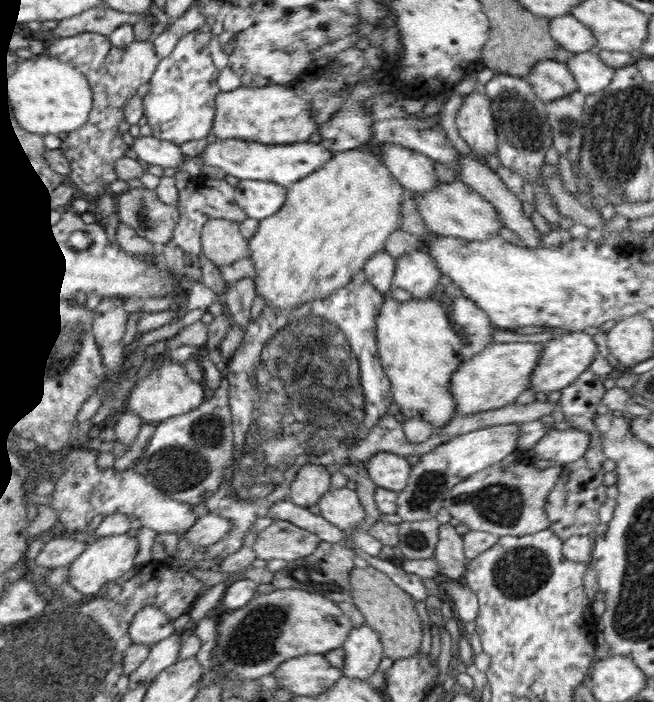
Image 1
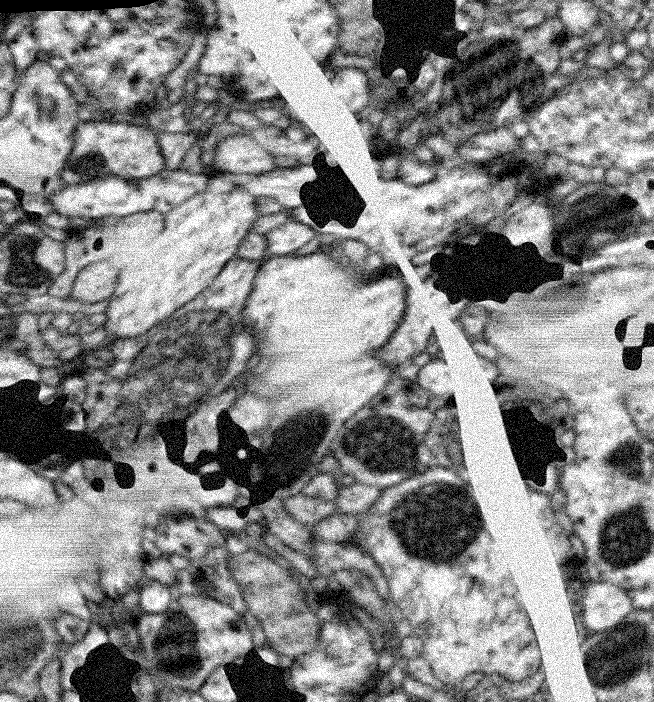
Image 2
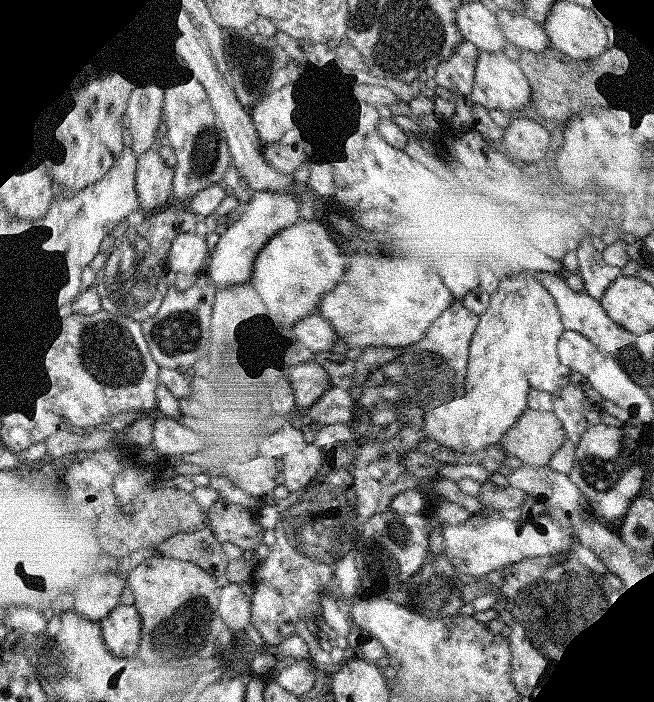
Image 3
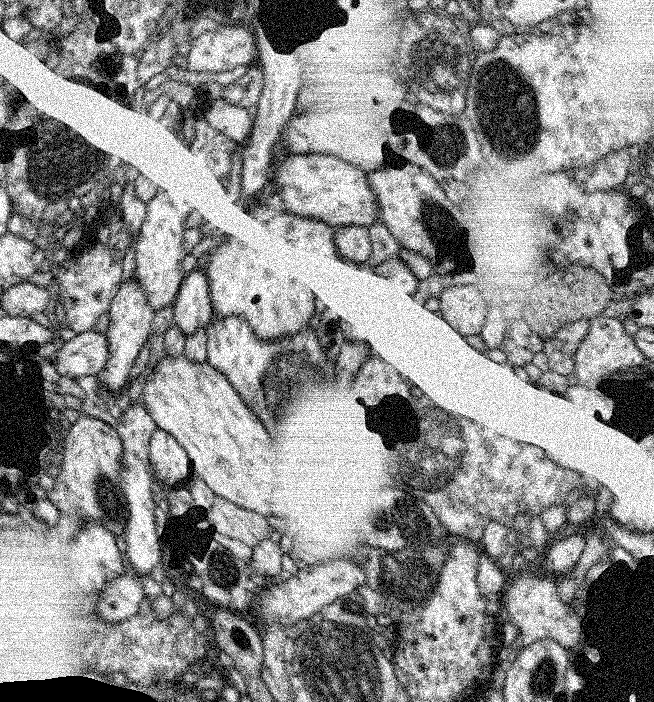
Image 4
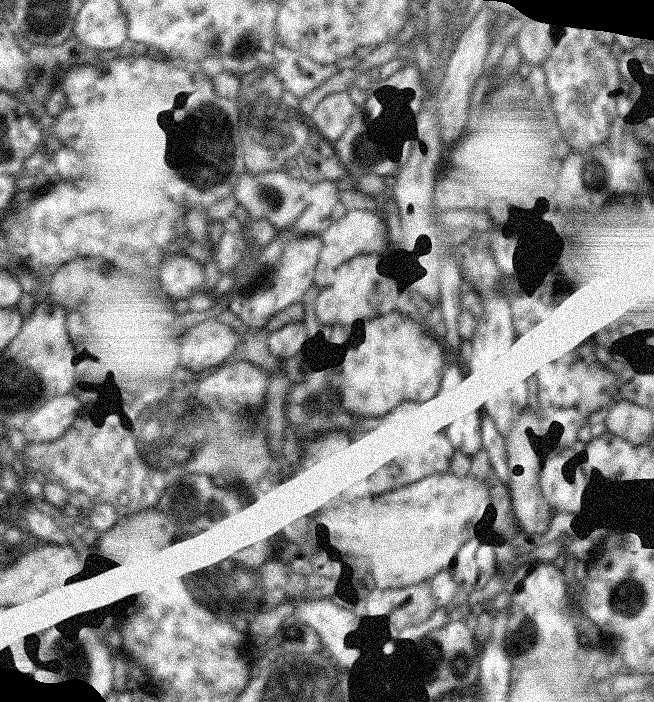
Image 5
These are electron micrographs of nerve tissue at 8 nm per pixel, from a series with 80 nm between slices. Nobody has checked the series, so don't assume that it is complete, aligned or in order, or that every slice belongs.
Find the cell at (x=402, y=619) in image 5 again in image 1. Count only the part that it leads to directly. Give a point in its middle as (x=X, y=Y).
(x=223, y=242)

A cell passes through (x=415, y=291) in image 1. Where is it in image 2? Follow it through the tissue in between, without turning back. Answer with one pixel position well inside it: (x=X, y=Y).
(x=287, y=239)

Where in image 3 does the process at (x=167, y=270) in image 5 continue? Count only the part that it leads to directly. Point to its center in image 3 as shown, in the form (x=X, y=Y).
(x=171, y=437)

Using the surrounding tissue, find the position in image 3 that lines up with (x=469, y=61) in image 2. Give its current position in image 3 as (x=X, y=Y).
(x=432, y=27)

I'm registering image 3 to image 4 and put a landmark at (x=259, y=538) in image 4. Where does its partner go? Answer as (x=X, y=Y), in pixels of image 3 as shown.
(x=530, y=467)

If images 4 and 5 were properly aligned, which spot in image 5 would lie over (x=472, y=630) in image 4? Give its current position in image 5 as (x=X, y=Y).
(x=155, y=621)

